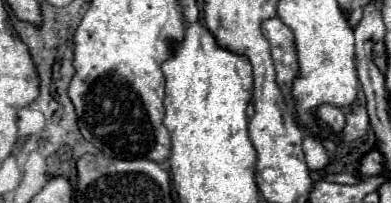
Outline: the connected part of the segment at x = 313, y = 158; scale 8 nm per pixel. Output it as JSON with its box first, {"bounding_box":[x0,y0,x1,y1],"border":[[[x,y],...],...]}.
{"bounding_box":[304,135,330,171],"border":[[[308,135],[304,139],[304,153],[306,153],[306,163],[312,171],[318,171],[318,169],[324,169],[326,163],[330,161],[326,149],[322,147],[320,139],[314,137],[314,135]]]}

